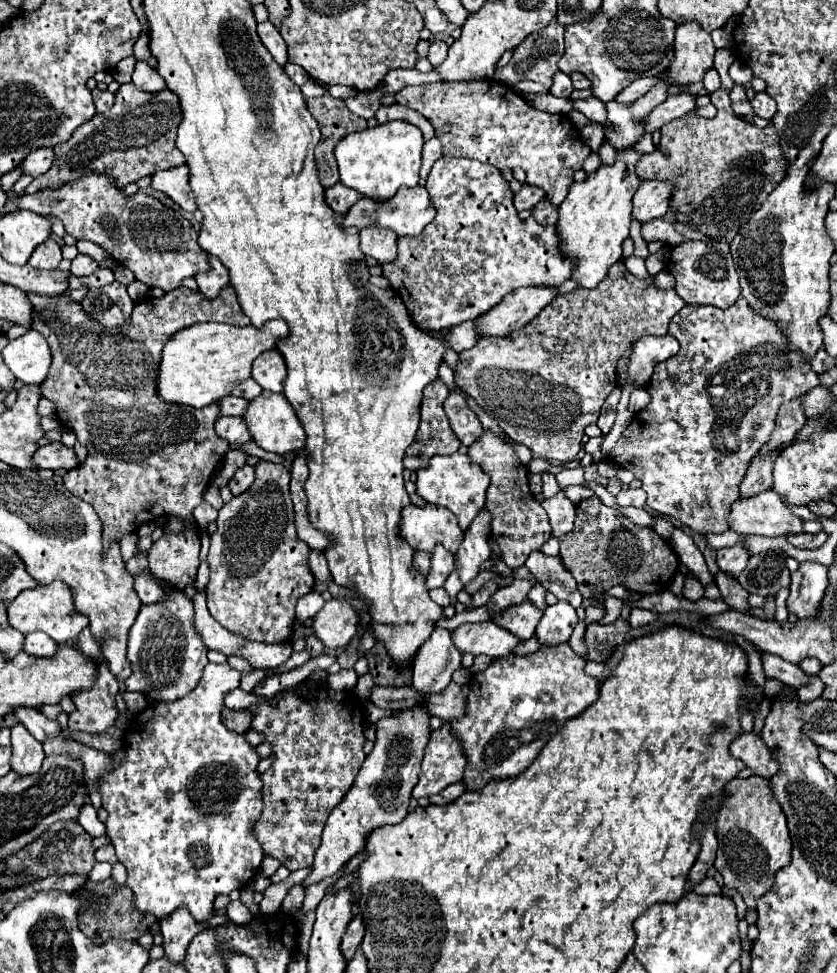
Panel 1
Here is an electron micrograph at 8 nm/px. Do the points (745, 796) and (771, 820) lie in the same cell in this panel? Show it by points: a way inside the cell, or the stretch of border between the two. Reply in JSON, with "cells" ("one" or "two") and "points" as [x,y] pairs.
{"cells":"one","points":[[772,819]]}

